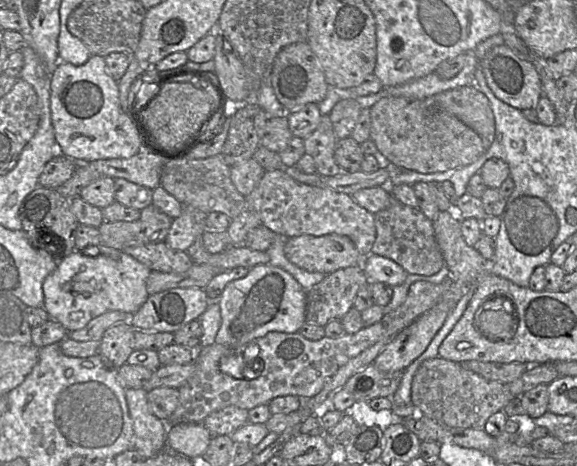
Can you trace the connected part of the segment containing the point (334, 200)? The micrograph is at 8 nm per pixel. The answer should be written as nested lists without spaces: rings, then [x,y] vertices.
[[[284,169],[266,171],[253,191],[245,197],[246,209],[256,212],[264,226],[285,237],[338,234],[348,237],[364,257],[371,254],[376,239],[374,214],[355,202],[351,195],[327,187],[300,183]]]

